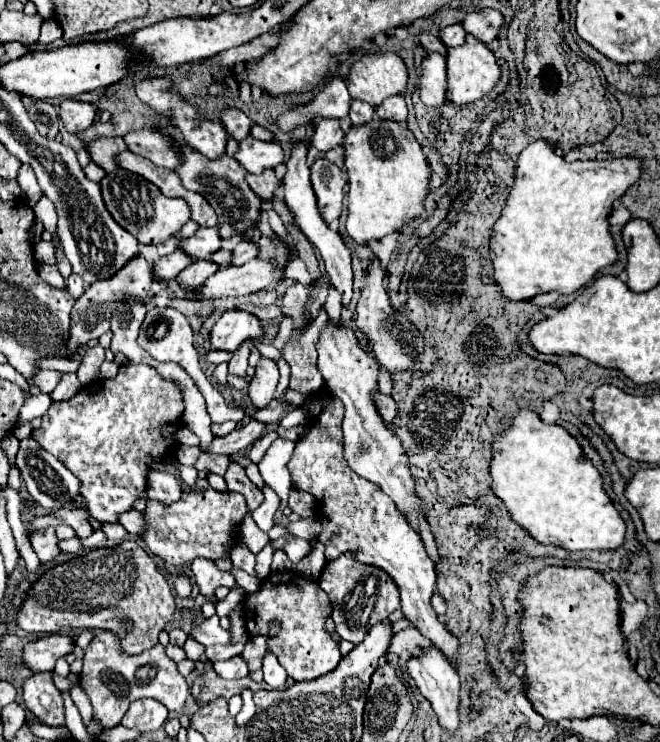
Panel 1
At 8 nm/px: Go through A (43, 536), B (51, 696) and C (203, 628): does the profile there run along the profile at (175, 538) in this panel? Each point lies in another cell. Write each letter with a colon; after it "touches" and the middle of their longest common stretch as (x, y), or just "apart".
A: apart
B: apart
C: apart

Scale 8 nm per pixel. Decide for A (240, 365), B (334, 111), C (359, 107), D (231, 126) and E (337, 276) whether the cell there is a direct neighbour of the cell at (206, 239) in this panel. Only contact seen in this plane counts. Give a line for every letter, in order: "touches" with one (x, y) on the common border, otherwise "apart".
A: apart
B: apart
C: apart
D: apart
E: apart

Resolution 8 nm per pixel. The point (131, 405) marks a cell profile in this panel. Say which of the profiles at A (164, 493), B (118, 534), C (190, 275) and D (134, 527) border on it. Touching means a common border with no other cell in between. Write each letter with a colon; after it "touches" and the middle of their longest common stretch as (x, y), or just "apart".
A: touches (160, 469)
B: touches (109, 522)
C: apart
D: touches (123, 512)

